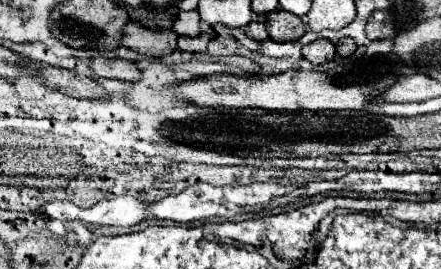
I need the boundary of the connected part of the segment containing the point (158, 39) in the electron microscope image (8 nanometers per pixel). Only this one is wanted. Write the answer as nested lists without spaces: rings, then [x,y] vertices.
[[[126,22],[120,44],[138,54],[164,56],[164,54],[172,54],[176,50],[176,40],[178,40],[178,36],[172,30],[154,32],[136,22]]]

